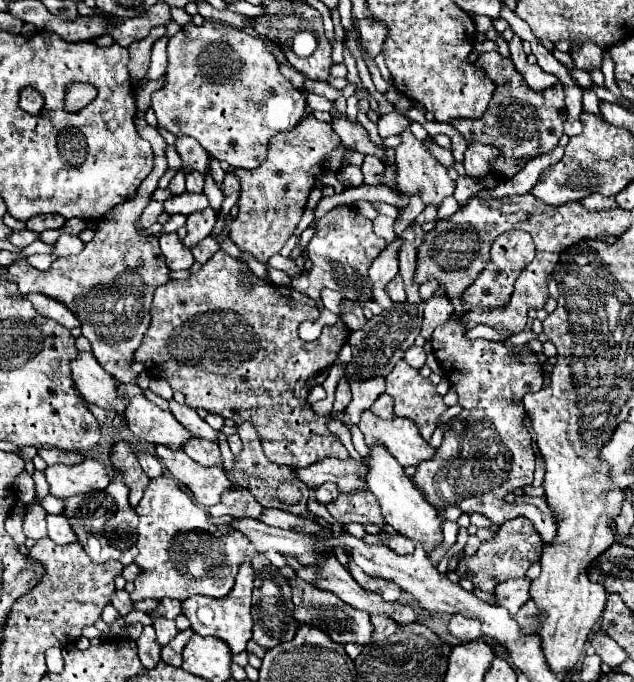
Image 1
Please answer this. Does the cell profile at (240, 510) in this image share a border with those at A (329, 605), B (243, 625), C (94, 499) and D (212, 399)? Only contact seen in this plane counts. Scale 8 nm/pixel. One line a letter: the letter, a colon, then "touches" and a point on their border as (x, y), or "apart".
A: apart
B: apart
C: apart
D: apart

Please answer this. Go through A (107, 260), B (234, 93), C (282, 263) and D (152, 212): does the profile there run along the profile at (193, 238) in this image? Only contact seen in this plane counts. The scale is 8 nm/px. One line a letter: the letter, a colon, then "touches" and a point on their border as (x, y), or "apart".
A: apart
B: apart
C: apart
D: apart

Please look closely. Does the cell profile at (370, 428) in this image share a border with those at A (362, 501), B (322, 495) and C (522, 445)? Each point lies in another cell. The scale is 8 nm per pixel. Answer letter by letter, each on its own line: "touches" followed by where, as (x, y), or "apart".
A: apart
B: apart
C: touches (428, 459)

